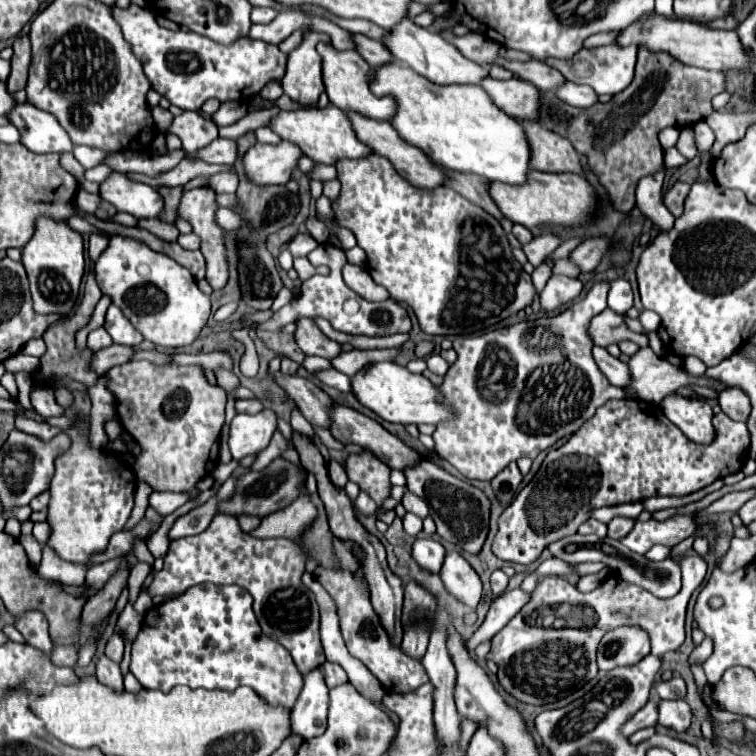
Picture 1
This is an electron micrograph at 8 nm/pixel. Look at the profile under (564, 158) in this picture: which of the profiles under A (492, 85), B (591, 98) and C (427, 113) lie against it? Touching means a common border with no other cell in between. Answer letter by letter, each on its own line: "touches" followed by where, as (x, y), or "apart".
A: touches (525, 118)
B: apart
C: touches (527, 140)

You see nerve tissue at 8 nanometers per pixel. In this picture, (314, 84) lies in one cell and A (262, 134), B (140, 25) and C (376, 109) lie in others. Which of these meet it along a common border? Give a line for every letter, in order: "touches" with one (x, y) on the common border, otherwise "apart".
A: apart
B: touches (286, 67)
C: touches (320, 61)

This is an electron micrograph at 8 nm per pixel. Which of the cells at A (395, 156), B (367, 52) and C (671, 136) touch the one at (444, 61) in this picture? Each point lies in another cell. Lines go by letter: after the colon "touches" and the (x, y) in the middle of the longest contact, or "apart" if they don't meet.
A: apart
B: touches (387, 48)
C: apart

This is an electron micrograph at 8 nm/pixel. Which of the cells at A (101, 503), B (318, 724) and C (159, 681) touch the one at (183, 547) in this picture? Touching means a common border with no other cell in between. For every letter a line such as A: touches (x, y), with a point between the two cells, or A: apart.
A: apart
B: touches (311, 669)
C: touches (254, 615)

